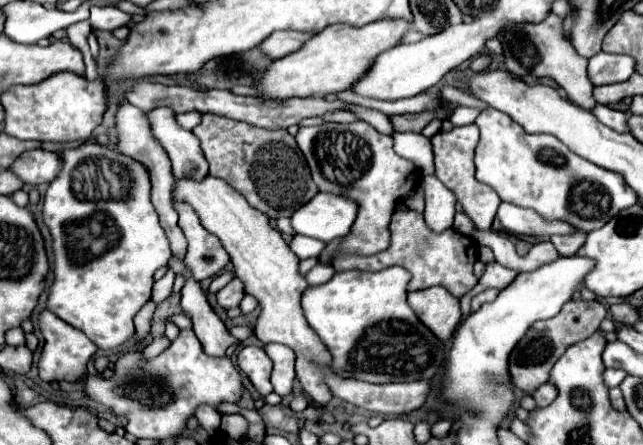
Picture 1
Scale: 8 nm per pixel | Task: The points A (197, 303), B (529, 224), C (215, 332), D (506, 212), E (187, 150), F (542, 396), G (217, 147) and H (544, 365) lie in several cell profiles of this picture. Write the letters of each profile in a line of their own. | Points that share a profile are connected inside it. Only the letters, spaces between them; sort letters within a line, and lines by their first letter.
A C
B D
E
F
G
H

